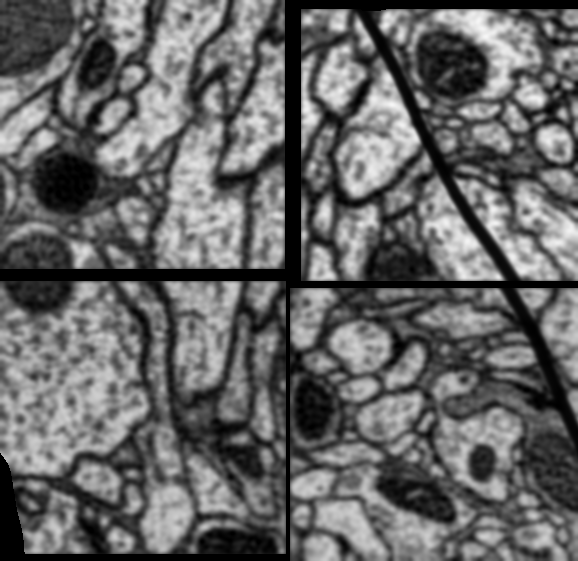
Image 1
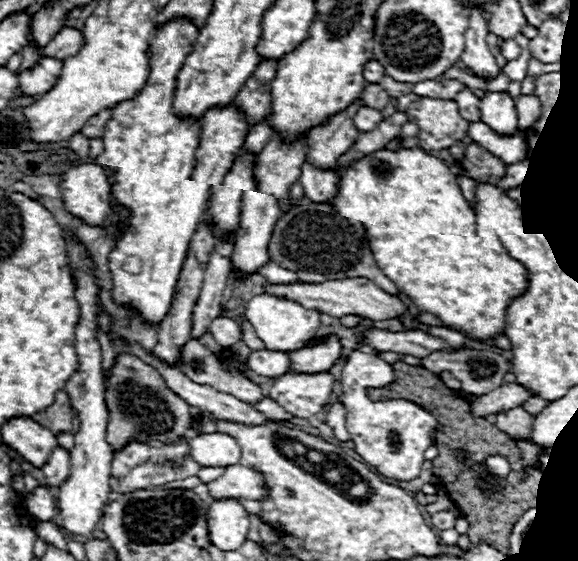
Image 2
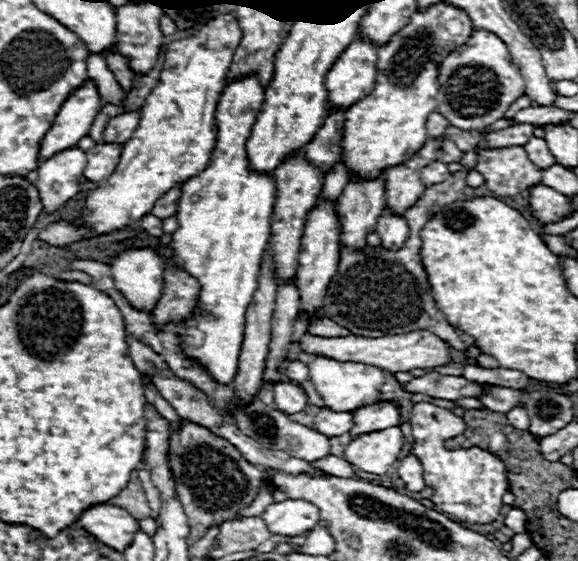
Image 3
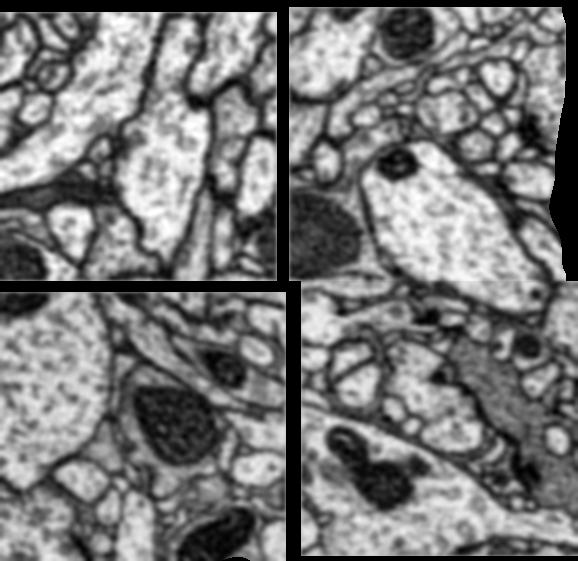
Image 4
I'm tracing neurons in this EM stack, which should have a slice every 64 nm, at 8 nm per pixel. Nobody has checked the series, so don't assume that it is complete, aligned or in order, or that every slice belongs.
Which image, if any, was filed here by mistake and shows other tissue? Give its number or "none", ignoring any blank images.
none

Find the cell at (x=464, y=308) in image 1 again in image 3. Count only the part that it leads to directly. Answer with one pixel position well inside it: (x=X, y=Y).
(x=420, y=350)

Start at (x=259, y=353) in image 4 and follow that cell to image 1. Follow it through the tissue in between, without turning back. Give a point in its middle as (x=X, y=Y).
(x=319, y=363)

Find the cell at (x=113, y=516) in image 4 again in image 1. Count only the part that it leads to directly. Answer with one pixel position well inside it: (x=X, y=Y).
(x=133, y=502)

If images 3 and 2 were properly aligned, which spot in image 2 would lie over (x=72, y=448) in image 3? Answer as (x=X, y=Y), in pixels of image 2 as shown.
(x=0, y=364)

